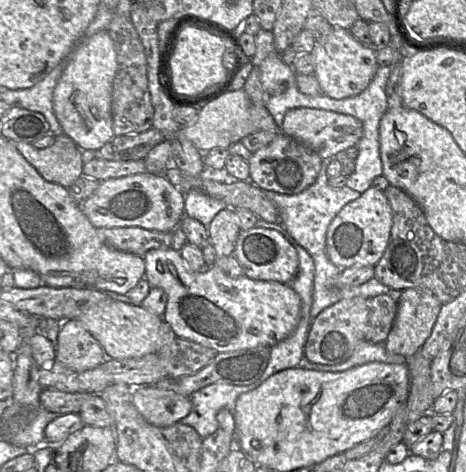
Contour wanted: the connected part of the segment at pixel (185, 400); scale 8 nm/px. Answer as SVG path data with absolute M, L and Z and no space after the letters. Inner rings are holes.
M152 385L132 388L132 402L139 413L157 427L178 423L192 408L190 397Z

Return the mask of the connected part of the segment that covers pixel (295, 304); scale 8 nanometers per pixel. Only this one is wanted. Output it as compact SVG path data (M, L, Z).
M172 247L151 249L143 255L143 259L145 278L150 286L161 288L167 295L162 318L176 337L211 348L216 353L225 353L258 346L272 347L287 338L298 325L301 298L289 284L255 280L246 275L232 278L215 265L205 272L193 272L187 267L179 251Z

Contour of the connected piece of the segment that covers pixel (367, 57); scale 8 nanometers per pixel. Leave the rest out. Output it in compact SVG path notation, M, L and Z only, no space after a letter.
M334 27L324 42L315 43L312 54L315 60L314 75L323 93L333 99L344 99L363 92L379 67L375 47L368 47L349 30L340 27Z

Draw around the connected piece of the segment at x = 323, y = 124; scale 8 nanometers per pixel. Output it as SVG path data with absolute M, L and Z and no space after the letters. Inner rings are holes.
M297 107L288 110L282 122L283 134L311 148L322 159L356 146L363 135L363 124L356 117L324 109Z

